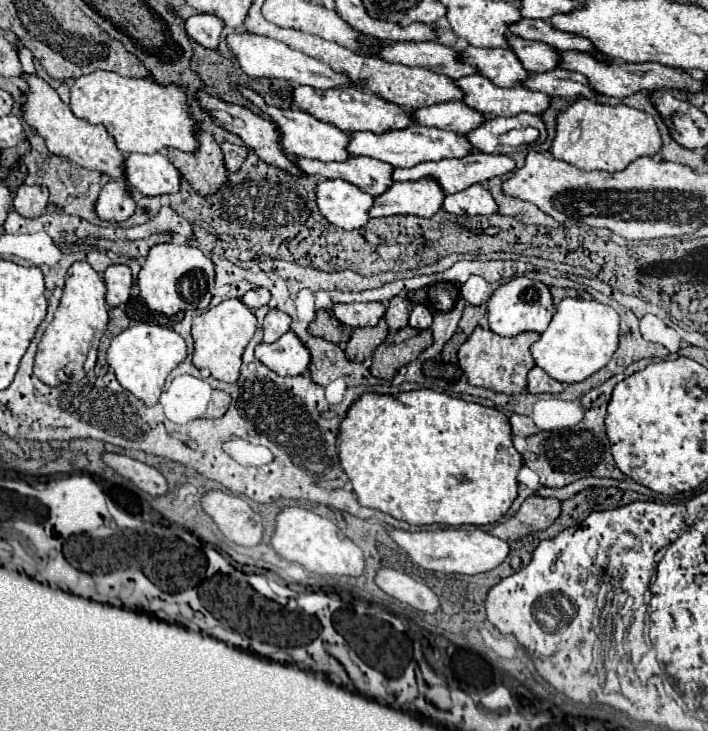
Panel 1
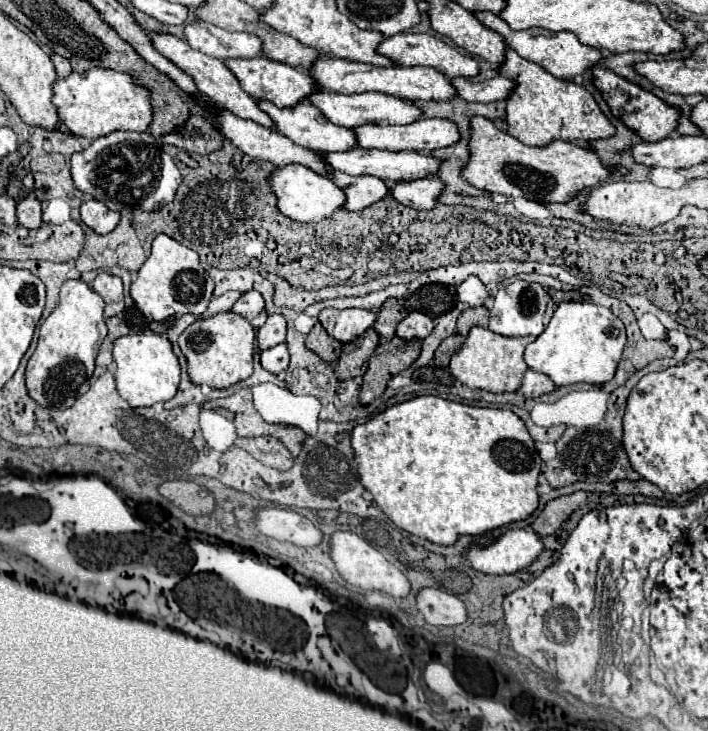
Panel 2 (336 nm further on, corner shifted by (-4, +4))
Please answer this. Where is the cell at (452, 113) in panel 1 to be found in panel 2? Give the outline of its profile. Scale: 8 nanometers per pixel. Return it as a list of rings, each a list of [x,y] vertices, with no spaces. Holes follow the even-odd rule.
[[[315,91],[311,97],[307,97],[331,123],[341,125],[341,127],[357,127],[365,123],[373,125],[407,125],[413,123],[415,119],[421,117],[421,111],[399,97],[391,97],[385,93],[355,93],[355,95],[341,95],[341,93],[331,93],[331,91]]]

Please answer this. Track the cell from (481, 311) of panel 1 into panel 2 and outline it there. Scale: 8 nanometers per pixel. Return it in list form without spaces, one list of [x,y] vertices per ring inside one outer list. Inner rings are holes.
[[[487,307],[465,309],[457,319],[457,331],[459,331],[459,335],[465,337],[471,327],[475,327],[475,325],[487,327],[487,323],[489,323],[489,309]]]

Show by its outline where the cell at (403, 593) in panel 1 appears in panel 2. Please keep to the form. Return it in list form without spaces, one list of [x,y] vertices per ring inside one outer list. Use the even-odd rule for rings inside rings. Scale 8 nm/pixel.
[[[423,589],[417,595],[417,609],[429,625],[459,625],[467,621],[465,603],[451,593],[439,589]]]

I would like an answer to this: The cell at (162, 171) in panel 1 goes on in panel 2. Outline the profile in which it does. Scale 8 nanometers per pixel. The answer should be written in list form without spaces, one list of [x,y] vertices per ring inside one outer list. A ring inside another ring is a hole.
[[[115,131],[107,137],[97,137],[85,151],[71,155],[73,185],[105,203],[113,211],[143,209],[155,211],[173,201],[177,187],[181,185],[181,173],[173,159],[161,149],[151,133]],[[125,161],[125,163],[119,163]]]

